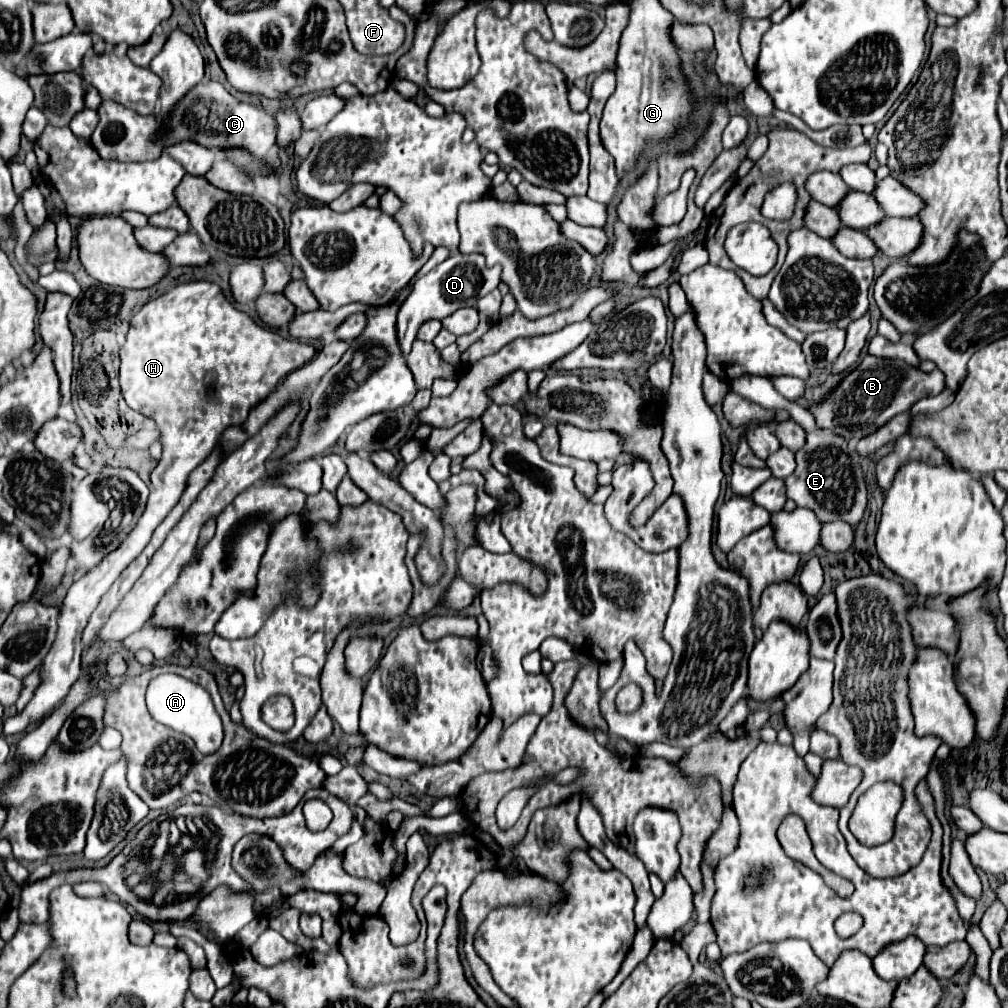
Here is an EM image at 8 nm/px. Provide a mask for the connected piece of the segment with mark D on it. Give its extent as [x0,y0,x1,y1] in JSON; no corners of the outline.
[396,253,500,355]

